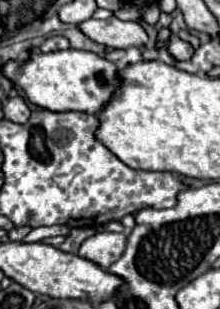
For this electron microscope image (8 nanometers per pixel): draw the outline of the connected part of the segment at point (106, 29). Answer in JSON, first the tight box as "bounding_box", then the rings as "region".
{"bounding_box":[78,18,148,48],"region":[[[118,18],[108,20],[84,20],[78,28],[94,42],[104,44],[108,48],[130,48],[130,46],[144,46],[148,36],[138,22],[122,22]]]}

